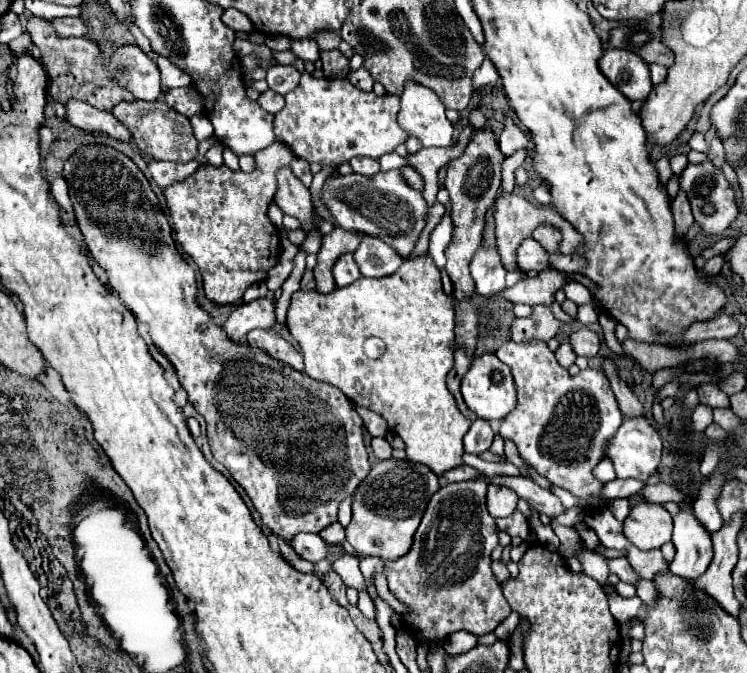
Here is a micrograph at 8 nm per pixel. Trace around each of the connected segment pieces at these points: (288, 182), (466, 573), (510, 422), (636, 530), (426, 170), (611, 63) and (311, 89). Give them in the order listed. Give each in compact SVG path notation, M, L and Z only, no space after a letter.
M282 167L276 173L276 195L274 195L274 203L284 211L290 213L294 217L298 217L302 221L302 229L314 231L316 225L312 221L312 197L308 187L292 173L290 167Z
M478 475L476 479L464 483L444 485L436 495L432 495L422 523L414 535L412 549L404 557L386 561L384 565L388 589L410 607L410 613L404 615L402 621L410 633L418 633L414 635L418 641L432 643L460 629L474 635L486 635L492 633L510 615L510 605L490 569L490 553L498 545L498 535L494 517L486 509L486 487L486 475Z
M508 339L496 351L496 357L512 369L518 391L516 409L504 419L500 435L512 439L520 457L552 485L568 489L572 495L584 499L588 507L598 507L602 483L594 479L592 469L604 457L606 441L624 421L604 373L588 367L572 377L554 359L546 341L540 339L522 343Z
M640 503L626 517L624 535L642 551L660 549L672 537L672 517L662 505Z
M464 127L464 131L458 137L458 143L454 145L454 149L450 147L430 147L430 149L420 149L418 153L406 157L408 163L422 175L424 179L424 199L428 205L436 203L436 193L438 193L438 169L444 167L448 161L452 161L454 157L460 157L466 141L470 139L472 127Z
M606 49L600 57L600 71L630 101L644 101L652 89L648 63L624 49Z
M304 71L300 85L286 95L286 107L276 113L274 131L276 139L286 143L294 155L322 165L344 163L352 157L378 159L408 139L408 133L396 123L398 109L400 99L396 95L378 97L356 89L346 79L314 79Z

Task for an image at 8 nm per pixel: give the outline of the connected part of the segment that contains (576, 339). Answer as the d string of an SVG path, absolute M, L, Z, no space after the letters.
M580 329L570 335L570 343L578 355L594 357L600 349L600 337L590 329Z

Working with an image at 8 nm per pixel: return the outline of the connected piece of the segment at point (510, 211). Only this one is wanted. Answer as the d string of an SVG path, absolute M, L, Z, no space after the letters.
M498 195L496 197L496 203L494 203L494 217L496 217L496 239L498 239L498 255L502 259L502 265L506 271L512 271L512 273L518 273L520 279L526 279L526 271L518 269L516 265L516 249L520 247L520 243L532 235L532 229L536 229L536 225L542 225L542 223L550 223L554 227L558 227L562 231L562 245L560 245L560 251L564 255L574 255L576 249L580 249L580 245L584 245L584 239L572 229L572 225L568 225L568 221L564 221L558 213L546 209L546 207L536 207L532 205L530 201L526 201L524 197L520 195Z

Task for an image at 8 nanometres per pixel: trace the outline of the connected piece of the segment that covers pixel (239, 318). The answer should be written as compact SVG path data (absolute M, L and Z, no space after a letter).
M256 299L252 303L238 305L222 325L230 341L242 341L252 329L270 329L276 321L274 303L270 299Z

